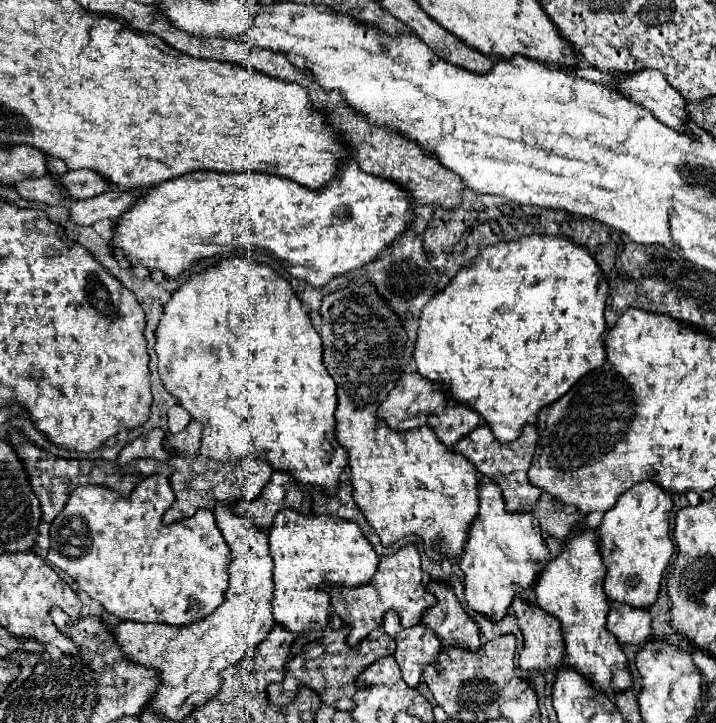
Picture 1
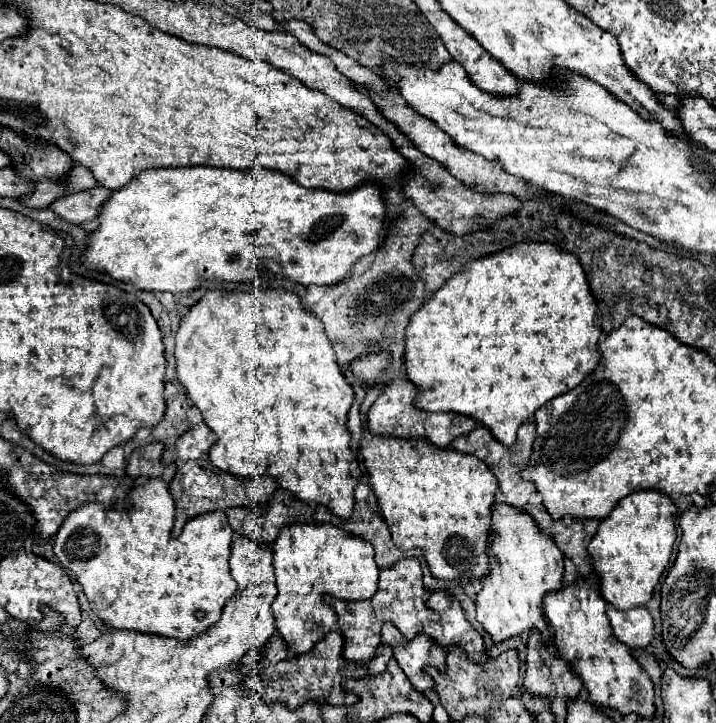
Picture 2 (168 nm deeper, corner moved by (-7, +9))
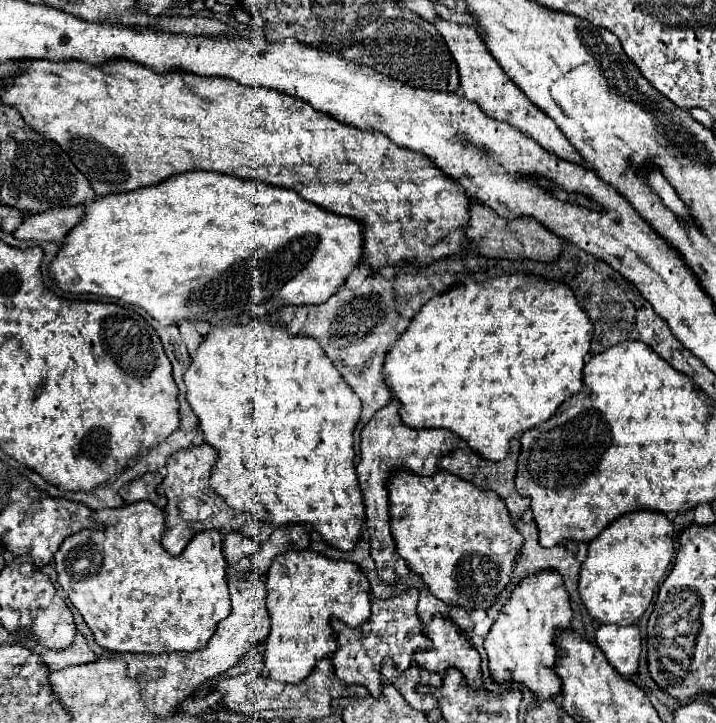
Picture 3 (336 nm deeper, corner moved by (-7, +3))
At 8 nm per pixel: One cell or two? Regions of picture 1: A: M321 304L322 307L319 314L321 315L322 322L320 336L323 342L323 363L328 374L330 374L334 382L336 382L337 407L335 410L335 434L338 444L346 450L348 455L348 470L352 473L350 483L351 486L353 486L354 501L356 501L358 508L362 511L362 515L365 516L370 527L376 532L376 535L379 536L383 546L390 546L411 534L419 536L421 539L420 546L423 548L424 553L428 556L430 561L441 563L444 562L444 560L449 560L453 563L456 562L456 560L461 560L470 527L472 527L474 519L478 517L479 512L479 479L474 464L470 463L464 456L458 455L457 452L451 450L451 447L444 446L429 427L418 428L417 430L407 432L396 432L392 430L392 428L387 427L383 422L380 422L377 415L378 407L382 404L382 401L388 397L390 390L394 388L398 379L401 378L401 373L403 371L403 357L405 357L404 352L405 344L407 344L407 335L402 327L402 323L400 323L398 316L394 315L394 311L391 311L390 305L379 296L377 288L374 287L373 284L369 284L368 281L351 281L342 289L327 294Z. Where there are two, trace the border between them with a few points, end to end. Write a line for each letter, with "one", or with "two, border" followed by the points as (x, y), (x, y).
A: one

